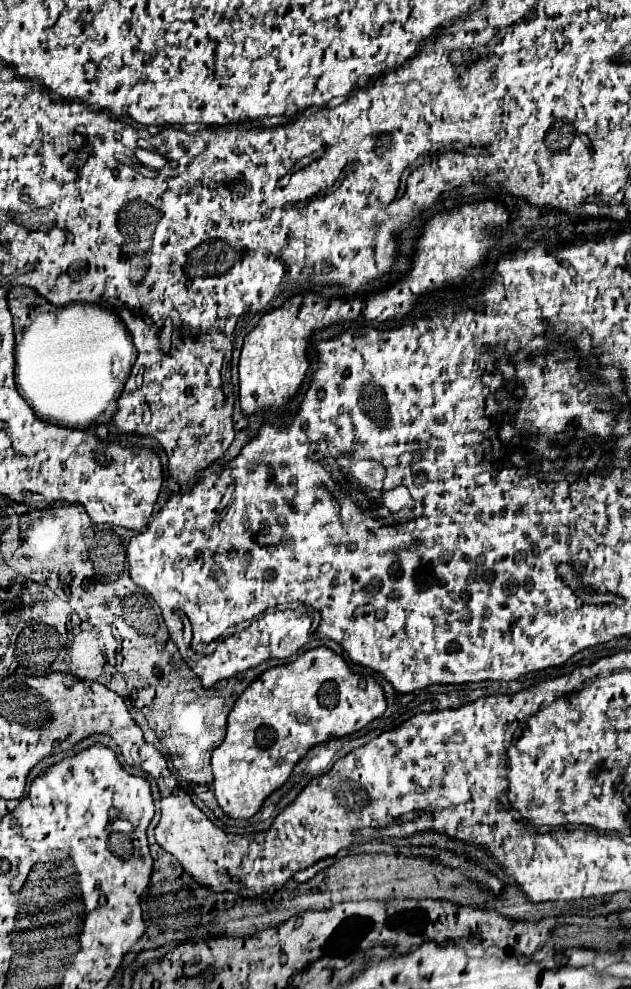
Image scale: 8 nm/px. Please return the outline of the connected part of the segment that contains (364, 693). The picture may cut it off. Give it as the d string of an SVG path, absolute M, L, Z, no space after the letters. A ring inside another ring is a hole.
M325 646L307 650L293 662L269 668L239 696L227 718L227 736L223 744L213 750L213 786L221 810L229 818L251 818L259 812L265 798L289 780L295 764L307 754L307 750L335 738L355 734L383 712L385 694L381 686L371 676L351 672L339 654Z

